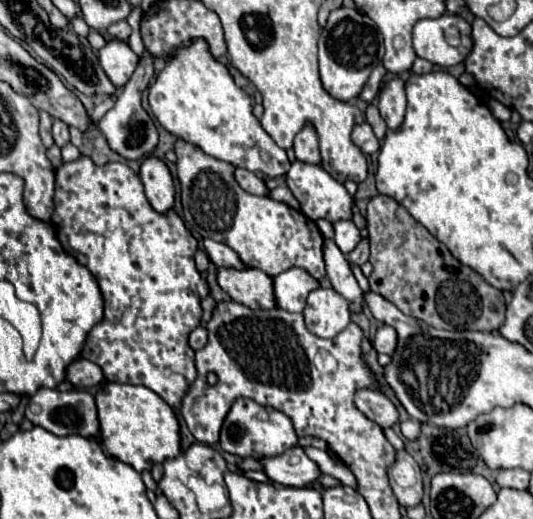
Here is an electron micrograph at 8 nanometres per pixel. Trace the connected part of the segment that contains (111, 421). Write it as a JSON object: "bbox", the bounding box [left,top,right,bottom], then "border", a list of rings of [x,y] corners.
{"bbox":[96,382,180,472],"border":[[[104,382],[96,394],[98,418],[102,428],[102,444],[106,452],[130,466],[138,472],[150,470],[154,464],[164,462],[166,458],[174,458],[180,454],[180,424],[174,410],[150,388],[134,386],[134,384],[118,384],[118,382]]]}

